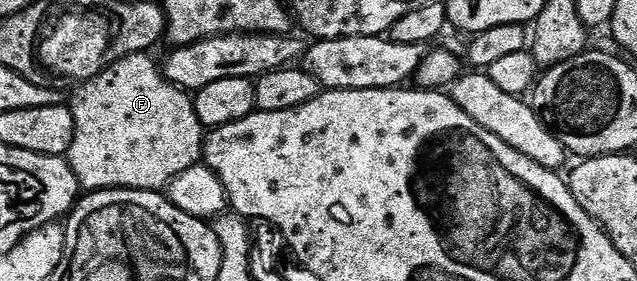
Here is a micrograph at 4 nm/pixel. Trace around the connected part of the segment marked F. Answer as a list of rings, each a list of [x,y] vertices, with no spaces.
[[[150,53],[134,54],[117,60],[109,68],[101,71],[97,77],[82,83],[75,95],[70,95],[69,109],[75,121],[75,139],[65,155],[70,162],[73,172],[77,176],[80,187],[84,191],[94,192],[97,190],[158,190],[170,187],[172,180],[181,172],[198,167],[203,157],[203,143],[205,141],[205,128],[199,123],[199,117],[195,111],[195,104],[190,93],[184,92],[178,86],[168,82],[163,77],[162,69],[151,59]]]

